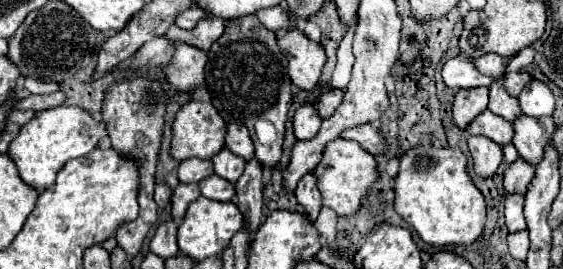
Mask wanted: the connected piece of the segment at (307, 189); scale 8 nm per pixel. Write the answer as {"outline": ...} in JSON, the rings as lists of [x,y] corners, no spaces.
{"outline":[[[311,174],[303,176],[295,188],[295,198],[297,198],[297,204],[303,206],[305,210],[305,216],[309,218],[309,222],[315,222],[317,220],[317,214],[321,210],[321,194],[317,192],[317,186],[315,186],[317,180],[313,180]]]}

